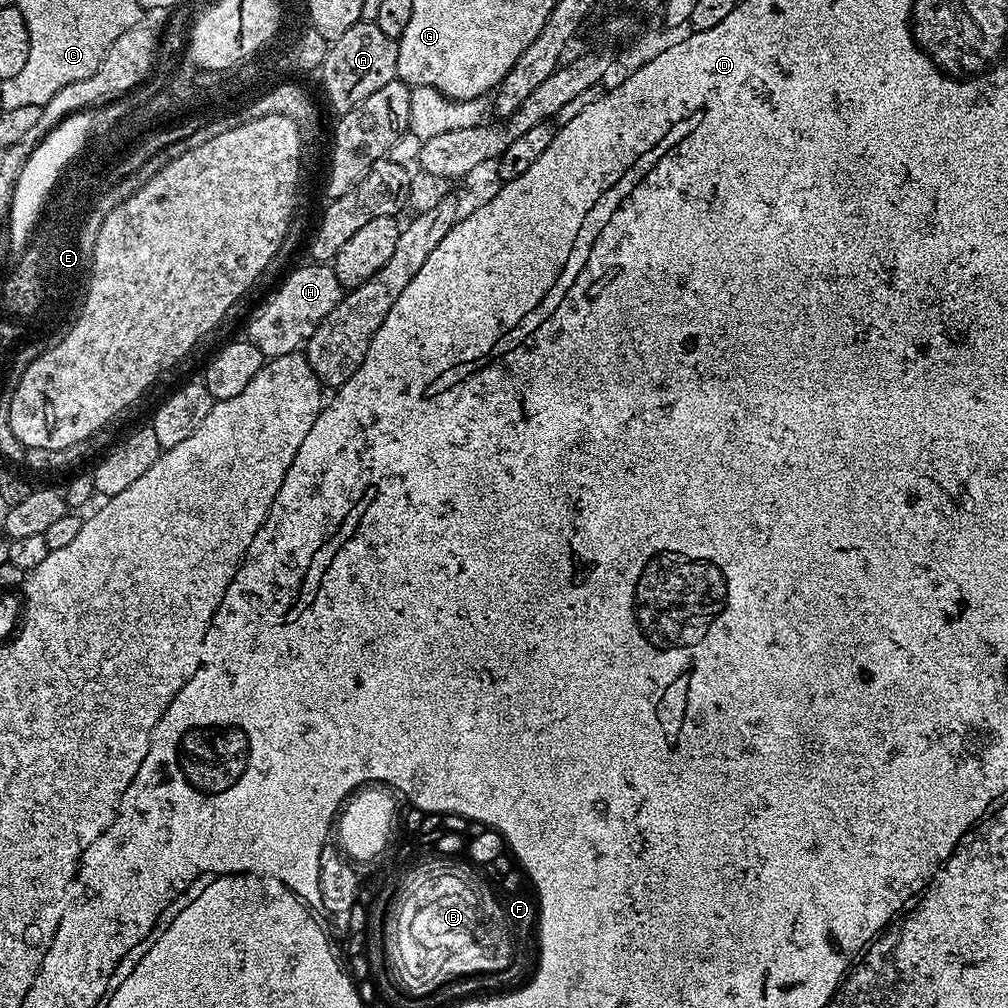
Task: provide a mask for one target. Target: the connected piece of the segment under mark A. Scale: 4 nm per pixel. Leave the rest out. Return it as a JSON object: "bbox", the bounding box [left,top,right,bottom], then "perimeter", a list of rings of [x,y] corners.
{"bbox":[318,22,397,114],"perimeter":[[[361,22],[350,26],[346,34],[329,43],[328,53],[318,69],[318,77],[329,106],[336,114],[343,114],[358,106],[358,102],[370,98],[370,94],[386,86],[386,82],[397,79],[397,64],[397,41],[386,38],[375,23]]]}

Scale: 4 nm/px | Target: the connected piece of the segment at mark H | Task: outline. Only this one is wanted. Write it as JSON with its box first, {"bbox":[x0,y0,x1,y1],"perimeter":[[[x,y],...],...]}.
{"bbox":[246,262,342,358],"perimeter":[[[328,262],[307,263],[308,264],[302,265],[301,268],[294,269],[272,293],[253,310],[252,317],[248,320],[246,339],[254,346],[258,346],[258,350],[265,358],[285,356],[291,352],[303,349],[318,326],[318,322],[322,322],[322,318],[326,318],[326,314],[330,314],[330,310],[334,310],[334,306],[338,306],[342,289],[336,277],[335,267]]]}

